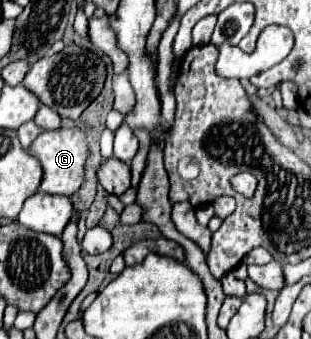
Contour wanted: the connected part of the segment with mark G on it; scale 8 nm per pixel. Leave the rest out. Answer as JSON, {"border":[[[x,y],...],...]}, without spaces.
{"border":[[[60,127],[56,131],[44,131],[34,145],[28,149],[30,155],[38,157],[38,161],[42,163],[44,169],[44,177],[40,183],[42,193],[50,193],[50,195],[66,195],[72,197],[84,183],[84,173],[86,173],[86,161],[88,161],[88,141],[82,129],[78,127]]]}

